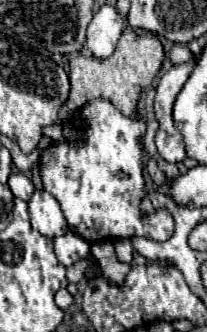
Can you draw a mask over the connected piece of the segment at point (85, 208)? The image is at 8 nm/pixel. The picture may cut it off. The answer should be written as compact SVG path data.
M90 99L74 113L70 123L82 131L80 137L68 143L56 141L40 155L44 189L60 203L68 229L90 245L106 239L130 239L130 235L156 241L170 239L174 223L168 211L140 215L140 199L146 195L144 147L140 141L144 137L146 123L140 113L136 111L132 117L126 117L106 99Z

